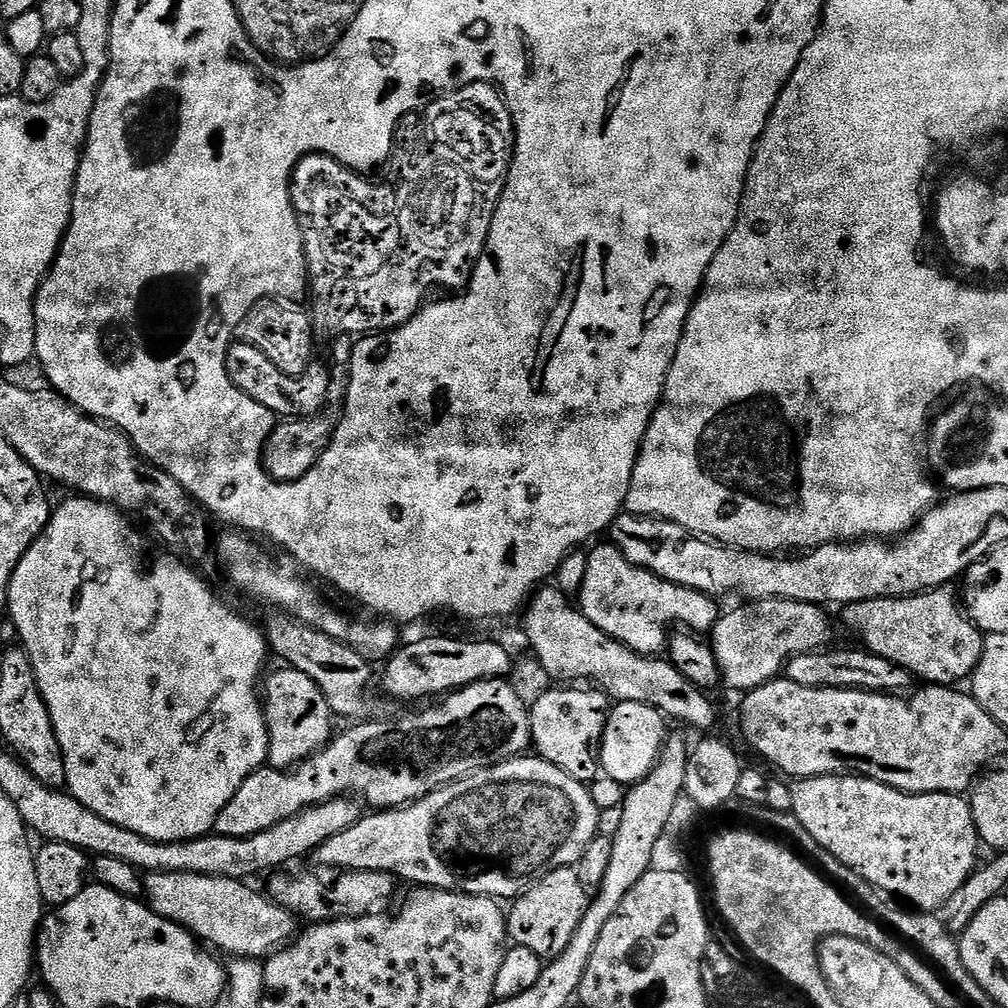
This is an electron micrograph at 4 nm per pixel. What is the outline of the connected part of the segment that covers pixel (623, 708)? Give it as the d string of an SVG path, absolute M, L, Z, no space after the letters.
M629 700L613 703L600 743L600 767L603 775L614 778L614 782L625 786L645 780L664 748L666 739L664 724L666 725L664 713L648 704Z

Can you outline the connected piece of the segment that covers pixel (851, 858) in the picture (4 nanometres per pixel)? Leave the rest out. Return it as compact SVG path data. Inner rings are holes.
M841 774L839 776L806 776L797 779L792 784L792 793L794 794L794 806L792 813L797 816L798 821L802 822L806 830L830 852L834 854L848 868L861 875L864 881L867 881L873 888L881 888L884 892L889 892L892 896L901 896L905 905L921 912L939 913L952 899L955 892L965 887L968 883L968 877L972 875L977 867L976 848L978 849L978 837L974 818L972 817L972 805L963 795L953 794L951 792L899 792L898 789L892 788L888 784L883 784L877 780L870 780L866 776L857 776L855 774Z

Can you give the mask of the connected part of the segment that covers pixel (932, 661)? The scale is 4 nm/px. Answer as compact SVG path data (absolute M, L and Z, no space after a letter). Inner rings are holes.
M955 587L931 588L919 596L897 596L887 600L863 600L849 604L843 609L844 624L850 631L856 632L861 645L882 658L890 658L902 666L917 681L928 686L956 686L959 680L967 681L982 658L985 633L981 632L968 619Z

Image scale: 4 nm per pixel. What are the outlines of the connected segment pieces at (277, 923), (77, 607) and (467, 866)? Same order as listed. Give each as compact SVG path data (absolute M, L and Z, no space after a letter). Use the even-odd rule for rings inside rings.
M149 872L143 877L143 895L152 911L181 924L205 945L213 944L208 946L221 948L232 958L267 958L297 935L298 920L250 885L243 880L193 872Z
M76 494L71 498L73 500L57 508L55 505L48 525L18 562L10 578L6 609L16 627L19 643L34 666L38 690L46 702L46 710L50 710L50 722L54 722L58 746L62 746L64 751L67 791L78 798L86 810L94 810L94 814L102 814L106 822L126 826L126 830L134 830L134 834L142 834L142 838L169 844L207 836L213 831L222 806L238 794L242 782L268 764L268 731L260 689L264 663L270 657L268 642L257 625L255 628L226 601L216 597L215 590L192 569L195 567L191 563L175 554L163 554L148 568L144 561L145 533L140 533L132 525L135 523L120 509L112 504L103 504L101 500L92 500L89 496Z
M521 754L513 756L511 760L504 760L500 764L492 764L489 768L480 768L476 772L471 772L469 776L463 776L461 780L450 782L445 788L434 790L420 800L415 800L412 804L405 804L403 808L376 810L371 813L373 816L361 815L360 821L354 826L350 826L350 830L342 830L342 834L334 834L334 838L330 838L321 848L316 849L314 860L325 864L328 868L340 868L336 870L347 870L348 872L357 872L358 870L391 872L401 881L413 880L411 882L413 885L441 888L447 892L465 892L471 896L491 896L493 898L505 898L504 896L515 898L541 874L553 868L570 868L580 861L583 852L586 851L586 846L590 846L590 842L598 834L600 809L594 802L591 787L585 781L574 779L570 774L558 770L558 766L541 760L535 754Z

